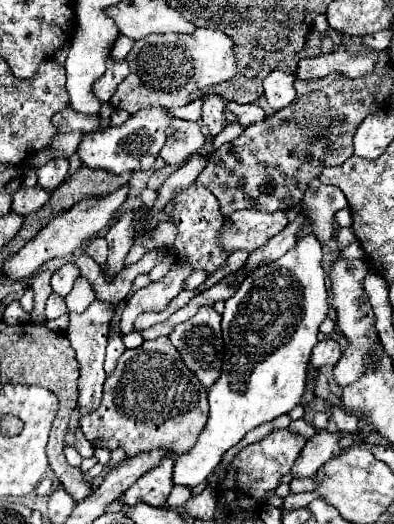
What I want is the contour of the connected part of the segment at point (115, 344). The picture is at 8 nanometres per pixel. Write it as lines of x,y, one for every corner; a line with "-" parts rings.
110,332
108,336
108,350
106,350
106,372
114,370
116,366
116,360
120,358
120,354
124,352
124,344
120,340
120,334
118,332

